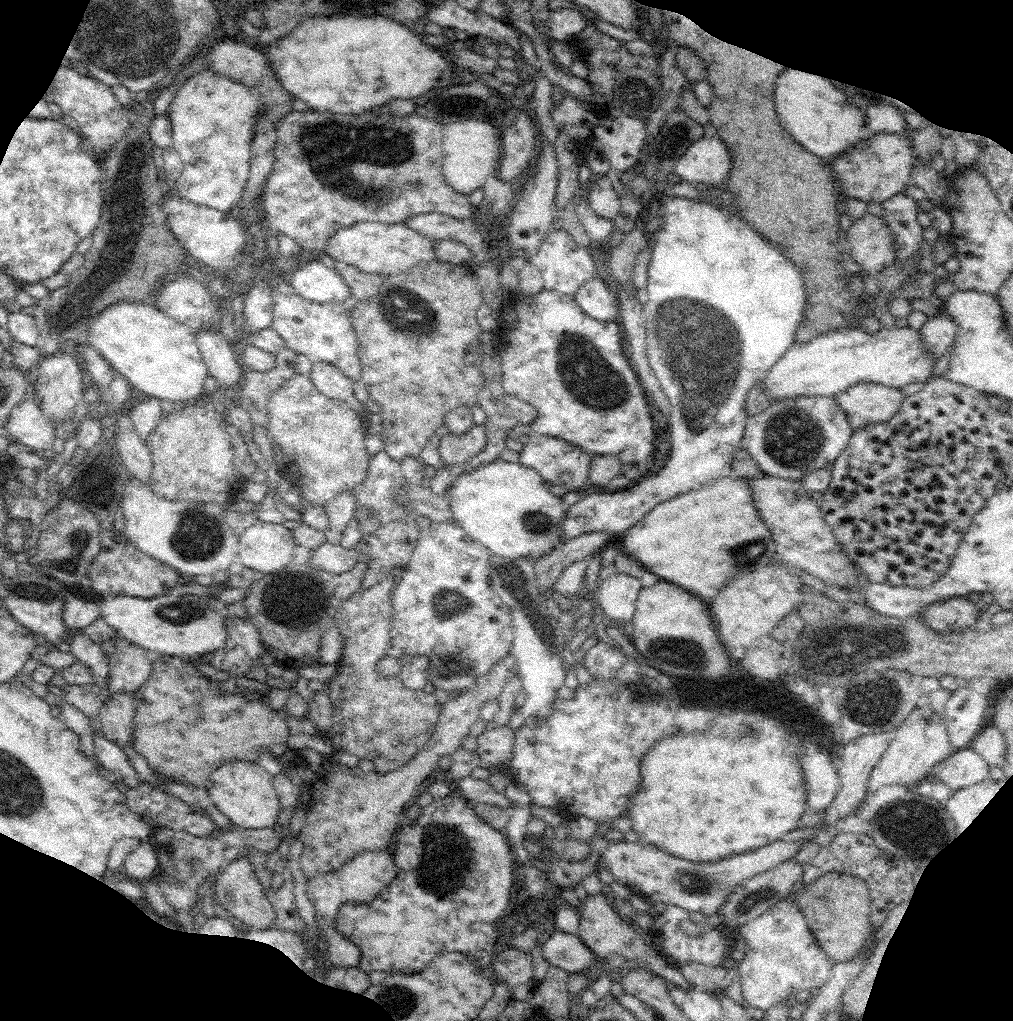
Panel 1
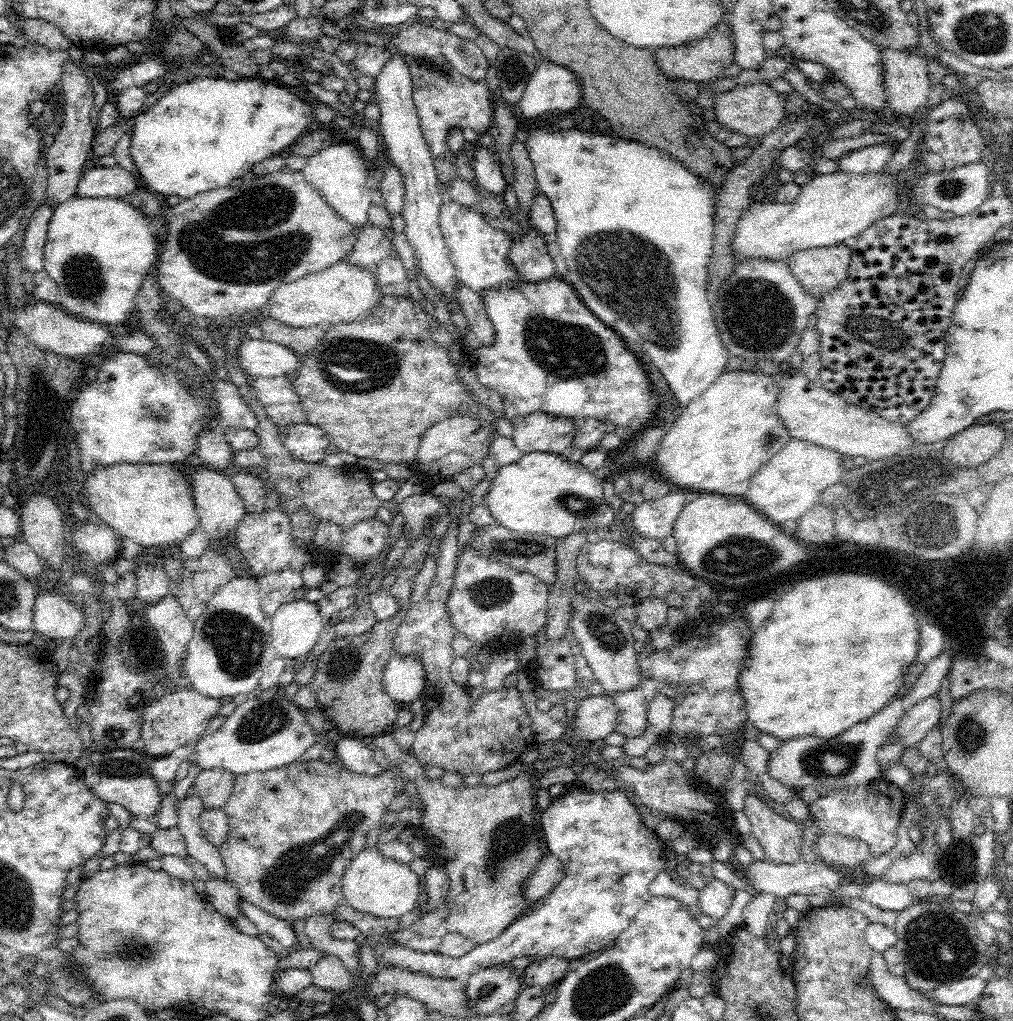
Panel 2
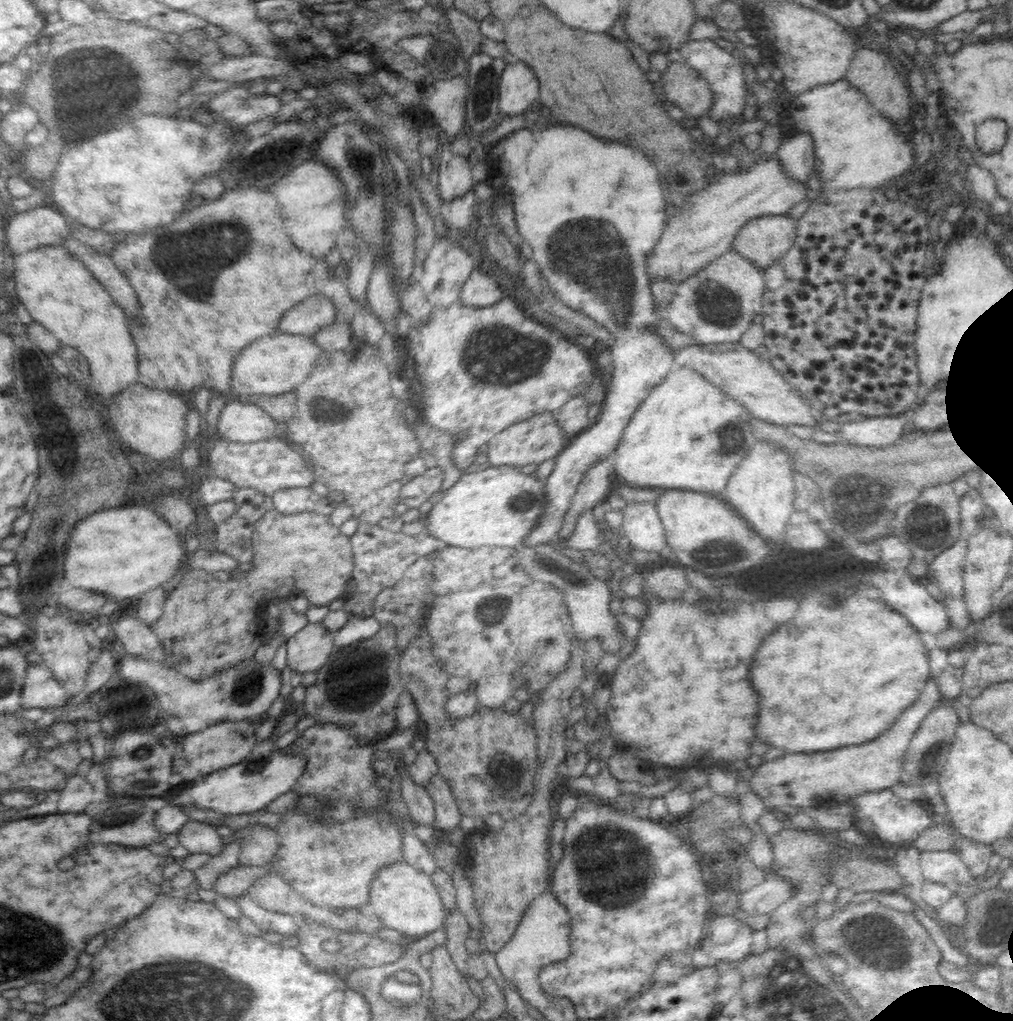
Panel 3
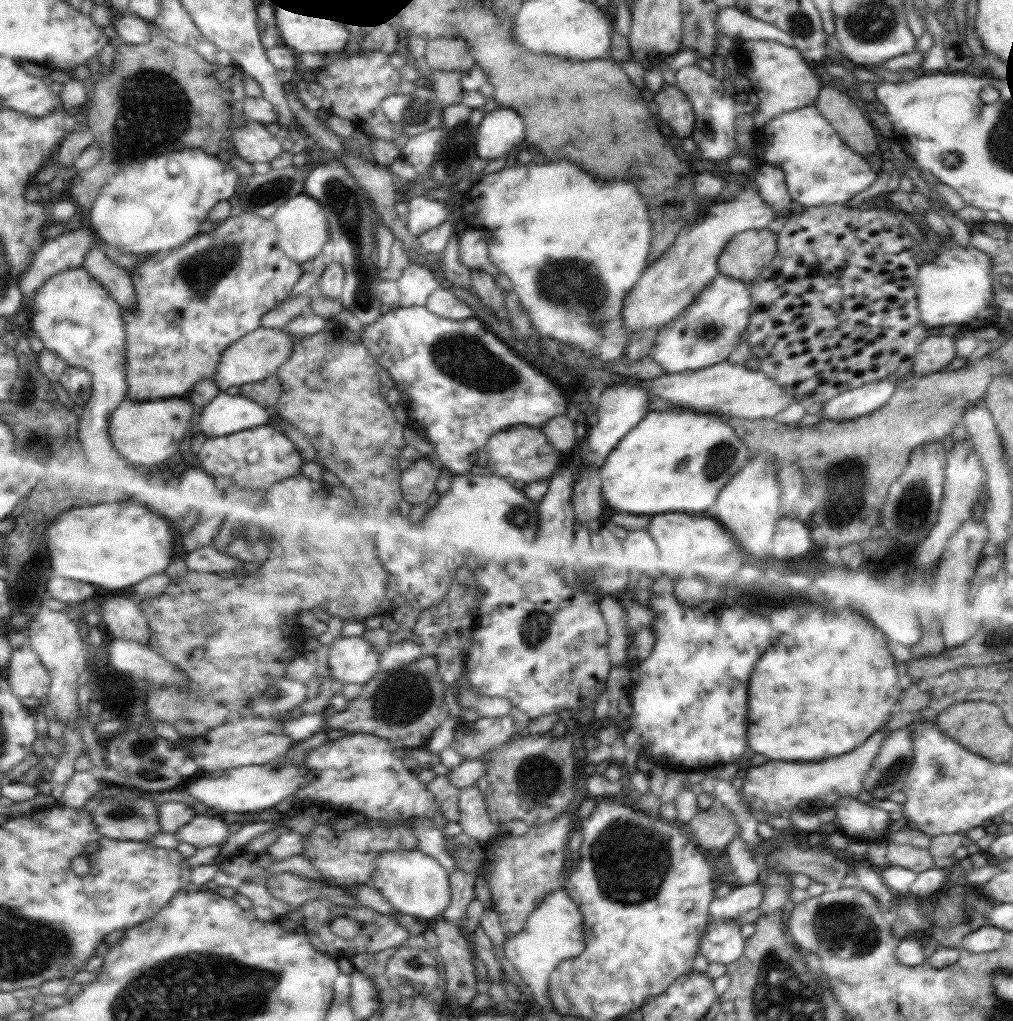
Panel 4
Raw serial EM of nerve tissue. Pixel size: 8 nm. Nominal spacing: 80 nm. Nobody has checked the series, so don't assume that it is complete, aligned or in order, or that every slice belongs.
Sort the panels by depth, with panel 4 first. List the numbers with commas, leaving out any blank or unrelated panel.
4, 3, 1, 2

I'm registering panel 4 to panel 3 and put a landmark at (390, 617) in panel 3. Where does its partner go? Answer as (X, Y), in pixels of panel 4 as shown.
(441, 636)

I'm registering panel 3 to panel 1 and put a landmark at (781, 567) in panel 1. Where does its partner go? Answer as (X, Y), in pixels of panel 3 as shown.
(772, 431)

